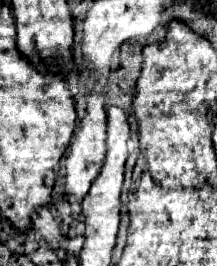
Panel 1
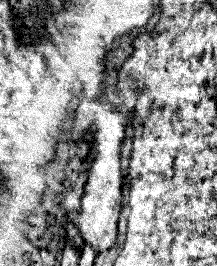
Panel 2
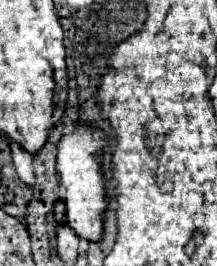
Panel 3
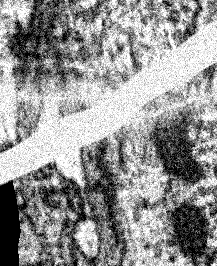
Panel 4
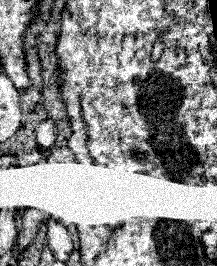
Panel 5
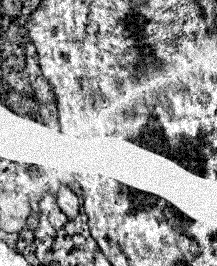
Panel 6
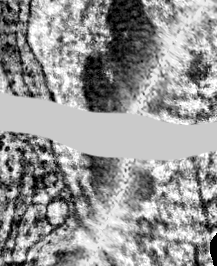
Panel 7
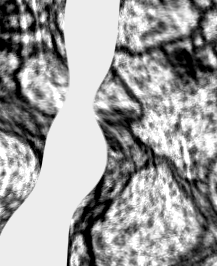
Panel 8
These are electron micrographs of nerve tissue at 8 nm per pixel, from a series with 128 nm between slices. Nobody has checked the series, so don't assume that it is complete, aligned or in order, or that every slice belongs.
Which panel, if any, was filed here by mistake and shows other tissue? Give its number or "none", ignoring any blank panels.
8

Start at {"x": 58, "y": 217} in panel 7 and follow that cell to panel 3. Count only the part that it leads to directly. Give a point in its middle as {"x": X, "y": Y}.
{"x": 67, "y": 241}

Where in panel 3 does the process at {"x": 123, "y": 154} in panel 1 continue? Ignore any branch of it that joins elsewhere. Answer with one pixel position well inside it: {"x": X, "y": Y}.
{"x": 78, "y": 170}

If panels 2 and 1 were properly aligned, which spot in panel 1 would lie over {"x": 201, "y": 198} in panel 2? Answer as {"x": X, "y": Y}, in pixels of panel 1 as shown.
{"x": 198, "y": 206}

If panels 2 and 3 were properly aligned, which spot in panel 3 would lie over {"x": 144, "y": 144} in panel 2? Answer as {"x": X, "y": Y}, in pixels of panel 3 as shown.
{"x": 141, "y": 152}

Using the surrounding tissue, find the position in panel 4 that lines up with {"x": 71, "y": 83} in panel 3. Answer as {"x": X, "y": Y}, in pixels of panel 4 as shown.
{"x": 50, "y": 66}

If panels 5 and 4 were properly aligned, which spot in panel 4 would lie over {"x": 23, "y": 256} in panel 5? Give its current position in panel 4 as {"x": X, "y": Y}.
{"x": 47, "y": 248}

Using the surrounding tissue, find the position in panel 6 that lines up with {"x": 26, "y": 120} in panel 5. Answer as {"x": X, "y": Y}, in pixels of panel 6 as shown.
{"x": 22, "y": 105}

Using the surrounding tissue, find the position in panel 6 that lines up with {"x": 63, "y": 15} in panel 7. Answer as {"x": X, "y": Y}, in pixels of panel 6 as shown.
{"x": 61, "y": 3}

